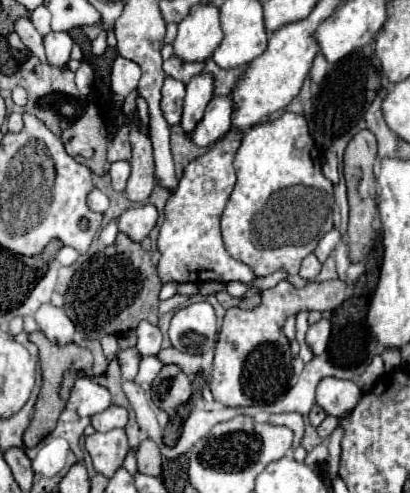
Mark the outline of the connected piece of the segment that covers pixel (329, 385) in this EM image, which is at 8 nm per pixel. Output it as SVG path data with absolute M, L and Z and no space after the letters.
M327 377L327 379L321 379L317 387L317 405L321 405L327 415L343 417L353 411L361 395L363 393L355 385L355 381Z

